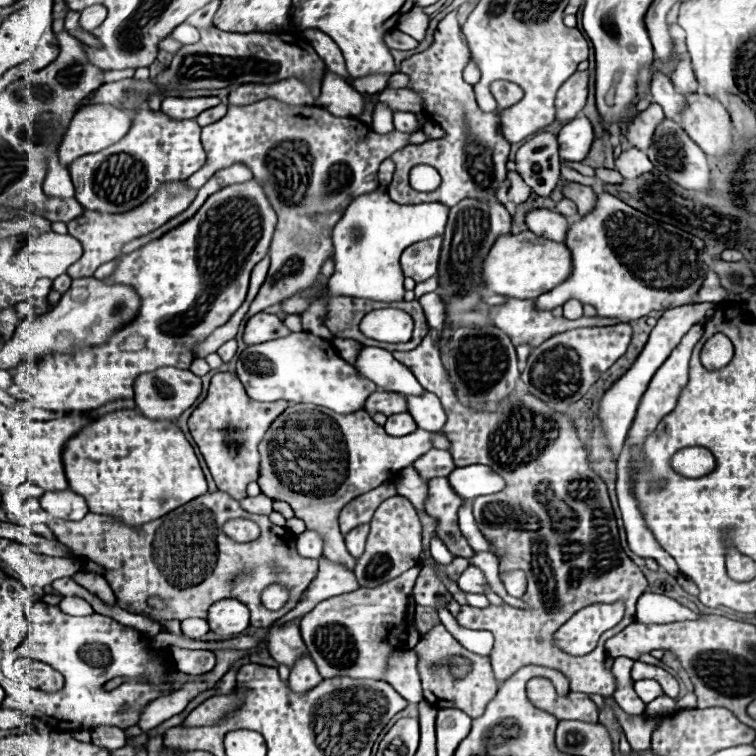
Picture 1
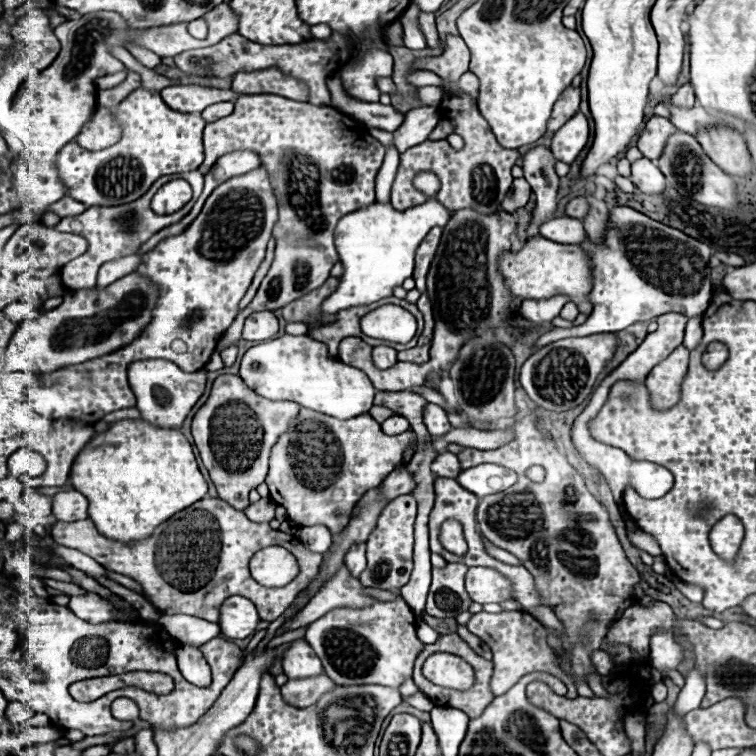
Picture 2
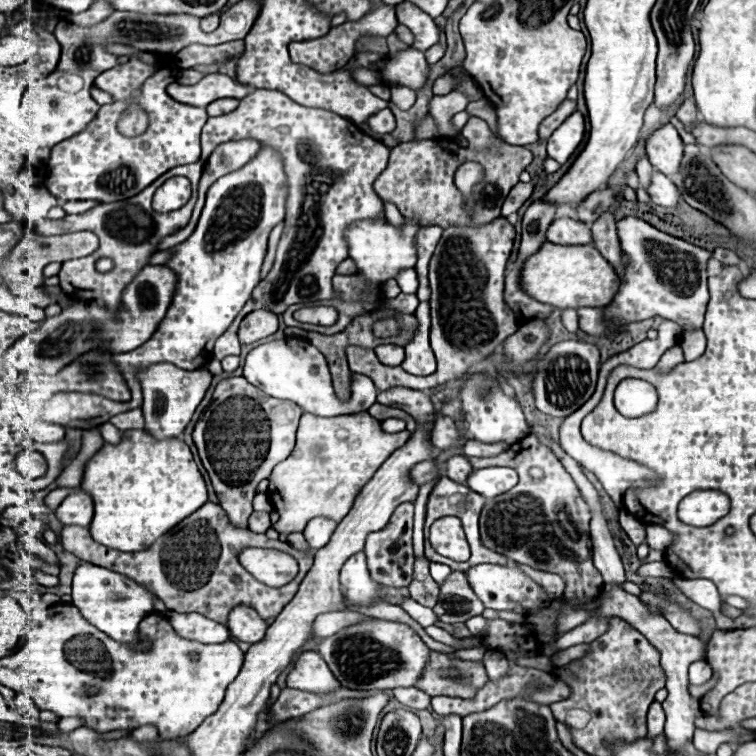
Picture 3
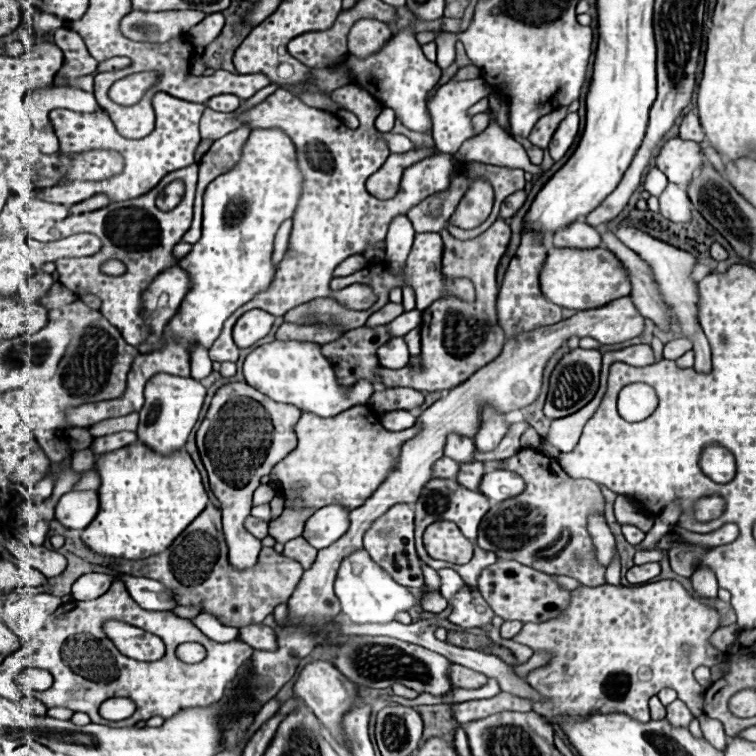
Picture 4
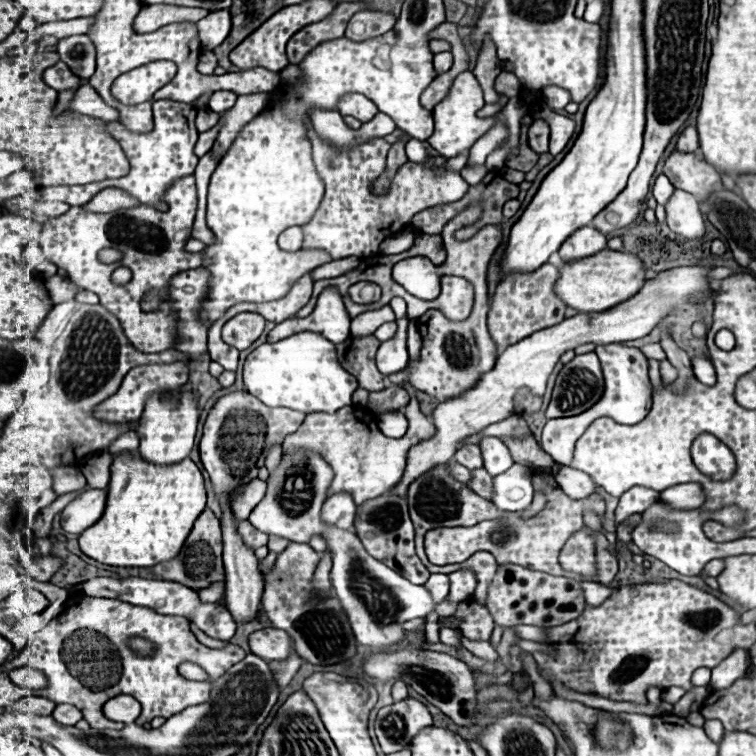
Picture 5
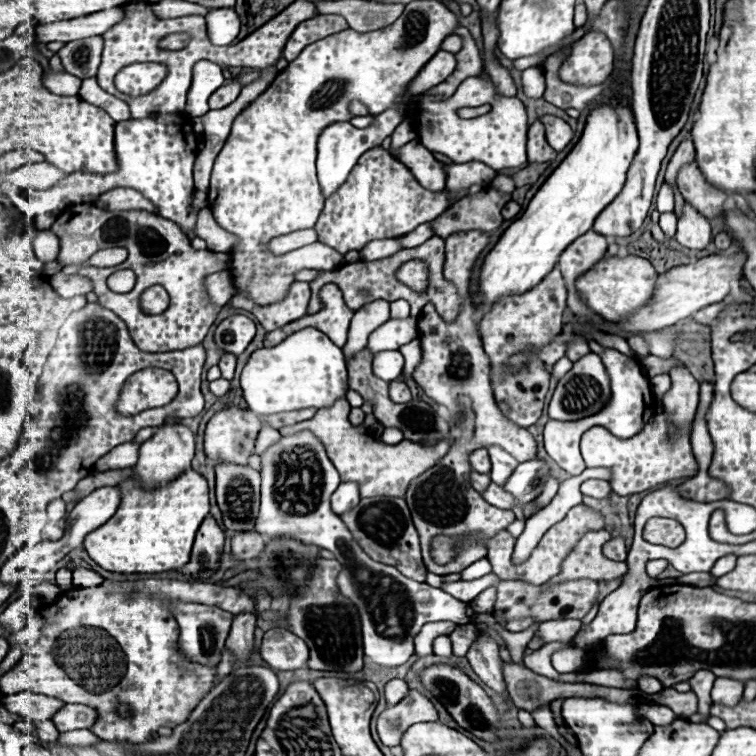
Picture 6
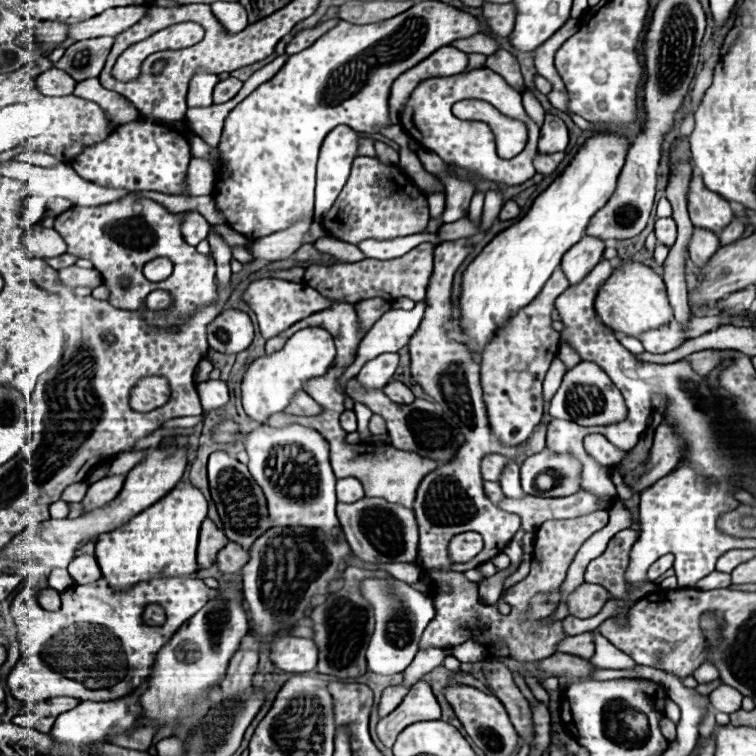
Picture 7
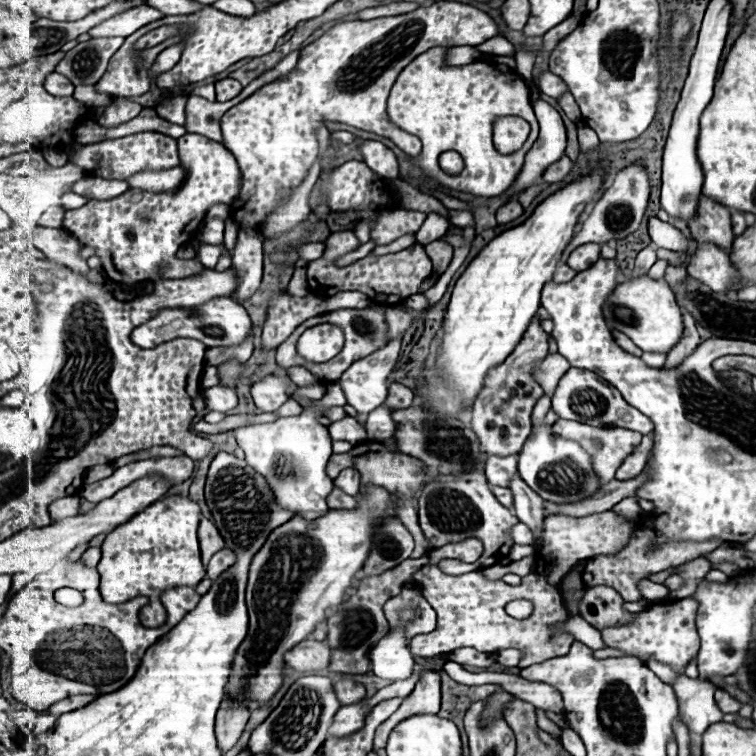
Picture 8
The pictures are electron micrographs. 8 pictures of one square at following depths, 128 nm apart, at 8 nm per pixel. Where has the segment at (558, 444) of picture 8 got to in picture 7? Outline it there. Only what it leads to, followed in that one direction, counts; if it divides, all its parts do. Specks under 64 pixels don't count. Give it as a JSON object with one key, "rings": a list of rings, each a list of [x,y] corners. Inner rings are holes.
{"rings":[[[555,357],[548,368],[548,374],[546,374],[546,380],[544,380],[544,386],[542,386],[542,394],[544,394],[544,406],[550,404],[550,398],[554,396],[554,392],[558,390],[560,382],[562,382],[562,376],[564,376],[566,368],[564,364]],[[544,448],[538,454],[528,456],[522,466],[520,466],[520,482],[524,492],[532,494],[532,496],[550,496],[550,498],[560,498],[560,496],[570,496],[582,490],[580,482],[580,470],[582,464],[578,458],[570,456],[570,454],[556,454],[548,448]],[[538,474],[550,474],[556,484],[552,490],[542,492],[536,488],[534,480]]]}

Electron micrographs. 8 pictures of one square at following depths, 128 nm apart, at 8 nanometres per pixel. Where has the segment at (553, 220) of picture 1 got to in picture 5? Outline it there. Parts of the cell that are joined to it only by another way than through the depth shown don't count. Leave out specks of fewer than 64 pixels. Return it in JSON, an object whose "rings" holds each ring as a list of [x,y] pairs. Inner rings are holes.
{"rings":[[[586,226],[584,230],[578,230],[576,234],[572,234],[572,238],[568,238],[560,246],[558,254],[564,262],[574,262],[574,260],[582,260],[602,252],[606,248],[606,242],[608,240],[602,232],[598,232],[592,226]]]}

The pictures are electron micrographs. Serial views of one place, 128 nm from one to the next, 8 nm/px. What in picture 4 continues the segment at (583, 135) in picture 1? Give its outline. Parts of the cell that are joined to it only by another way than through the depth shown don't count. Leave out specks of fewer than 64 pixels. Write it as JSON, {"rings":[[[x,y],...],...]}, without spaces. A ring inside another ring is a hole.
{"rings":[[[568,114],[568,116],[560,122],[558,130],[556,130],[554,136],[552,136],[552,142],[550,142],[550,146],[548,146],[550,156],[552,156],[554,160],[560,160],[560,158],[570,150],[576,134],[578,134],[578,114]]]}

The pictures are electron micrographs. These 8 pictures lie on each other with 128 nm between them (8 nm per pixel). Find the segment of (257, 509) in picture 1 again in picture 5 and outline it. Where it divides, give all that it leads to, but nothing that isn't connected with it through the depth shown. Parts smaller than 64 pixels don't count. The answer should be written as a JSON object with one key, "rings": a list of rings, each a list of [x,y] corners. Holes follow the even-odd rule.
{"rings":[[[248,520],[238,522],[238,534],[242,536],[244,544],[250,546],[252,550],[256,550],[256,548],[268,544],[268,534],[262,534],[260,530],[254,530],[254,526],[250,526]]]}

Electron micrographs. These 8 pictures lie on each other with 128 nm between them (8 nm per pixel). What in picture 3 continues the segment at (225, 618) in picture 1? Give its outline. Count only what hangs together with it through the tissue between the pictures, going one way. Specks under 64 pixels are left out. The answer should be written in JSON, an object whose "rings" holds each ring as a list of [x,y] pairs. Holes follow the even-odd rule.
{"rings":[[[236,606],[228,616],[228,630],[232,638],[248,644],[256,644],[266,636],[268,624],[256,614],[256,610],[246,606]]]}

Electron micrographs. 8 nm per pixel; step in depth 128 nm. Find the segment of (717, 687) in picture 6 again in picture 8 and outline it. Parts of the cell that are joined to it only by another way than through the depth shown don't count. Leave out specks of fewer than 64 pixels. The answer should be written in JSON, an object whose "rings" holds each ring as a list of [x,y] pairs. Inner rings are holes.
{"rings":[[[720,688],[716,690],[716,702],[718,702],[720,710],[726,712],[726,714],[728,714],[728,712],[738,712],[740,706],[742,706],[742,704],[736,702],[736,700],[726,692],[726,690],[720,690]]]}

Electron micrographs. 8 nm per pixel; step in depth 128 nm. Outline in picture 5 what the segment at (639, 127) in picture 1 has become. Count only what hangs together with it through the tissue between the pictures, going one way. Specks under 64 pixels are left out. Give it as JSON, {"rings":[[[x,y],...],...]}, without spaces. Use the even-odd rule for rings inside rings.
{"rings":[[[674,150],[664,164],[664,174],[670,178],[674,188],[694,194],[700,202],[704,202],[720,182],[720,174],[706,164],[704,156],[698,152],[682,154]]]}

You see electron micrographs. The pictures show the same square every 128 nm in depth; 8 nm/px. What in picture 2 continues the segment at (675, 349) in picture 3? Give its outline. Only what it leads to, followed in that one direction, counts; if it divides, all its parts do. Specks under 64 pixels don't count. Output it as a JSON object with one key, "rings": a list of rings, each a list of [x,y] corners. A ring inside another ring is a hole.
{"rings":[[[678,346],[666,360],[652,368],[646,378],[650,400],[656,408],[670,408],[678,402],[680,382],[688,370],[688,350]]]}

